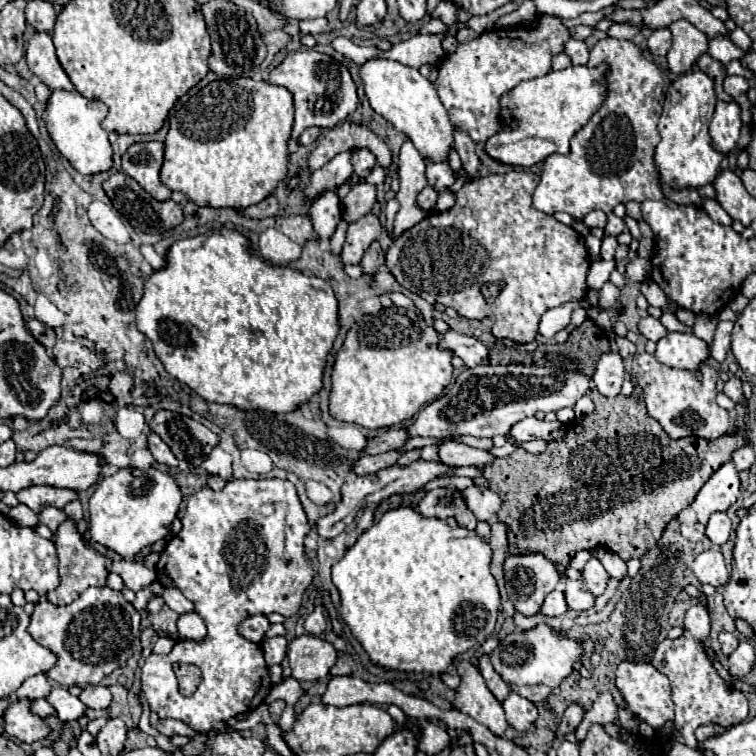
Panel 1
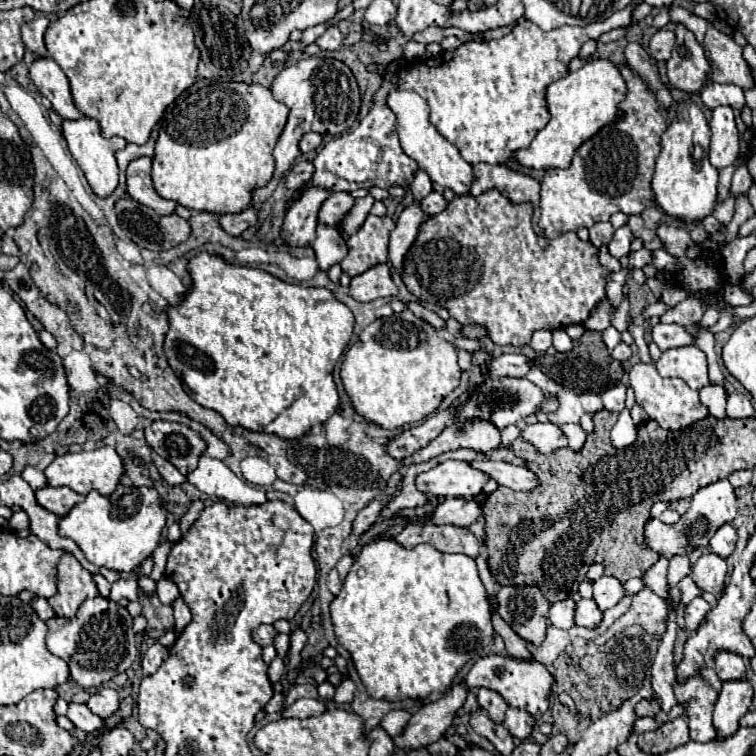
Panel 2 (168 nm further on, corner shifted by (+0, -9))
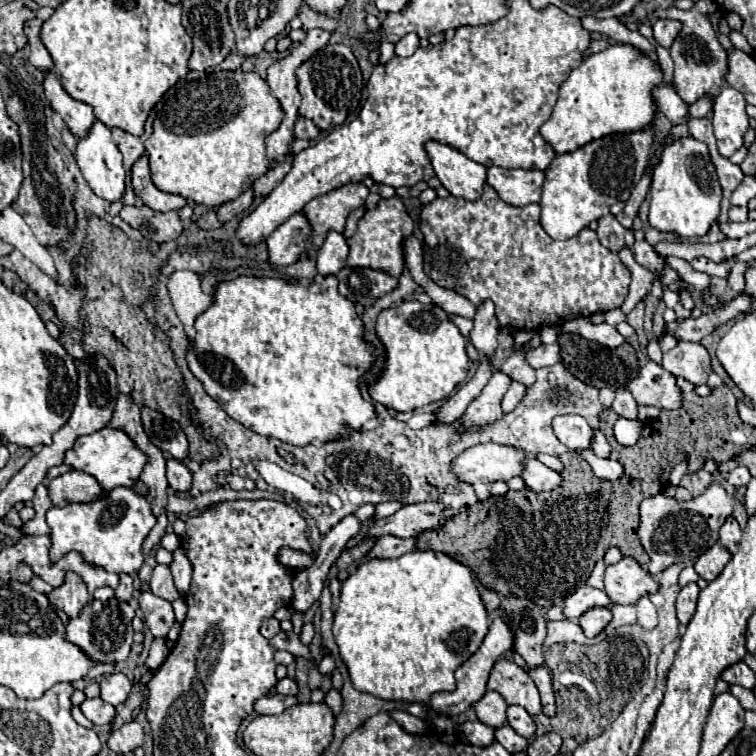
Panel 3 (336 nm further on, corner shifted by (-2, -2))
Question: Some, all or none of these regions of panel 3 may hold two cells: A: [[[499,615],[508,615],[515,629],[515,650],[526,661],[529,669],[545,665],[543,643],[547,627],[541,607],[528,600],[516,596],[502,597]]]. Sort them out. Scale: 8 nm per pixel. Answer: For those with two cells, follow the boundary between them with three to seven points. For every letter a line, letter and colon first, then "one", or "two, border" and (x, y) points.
A: one

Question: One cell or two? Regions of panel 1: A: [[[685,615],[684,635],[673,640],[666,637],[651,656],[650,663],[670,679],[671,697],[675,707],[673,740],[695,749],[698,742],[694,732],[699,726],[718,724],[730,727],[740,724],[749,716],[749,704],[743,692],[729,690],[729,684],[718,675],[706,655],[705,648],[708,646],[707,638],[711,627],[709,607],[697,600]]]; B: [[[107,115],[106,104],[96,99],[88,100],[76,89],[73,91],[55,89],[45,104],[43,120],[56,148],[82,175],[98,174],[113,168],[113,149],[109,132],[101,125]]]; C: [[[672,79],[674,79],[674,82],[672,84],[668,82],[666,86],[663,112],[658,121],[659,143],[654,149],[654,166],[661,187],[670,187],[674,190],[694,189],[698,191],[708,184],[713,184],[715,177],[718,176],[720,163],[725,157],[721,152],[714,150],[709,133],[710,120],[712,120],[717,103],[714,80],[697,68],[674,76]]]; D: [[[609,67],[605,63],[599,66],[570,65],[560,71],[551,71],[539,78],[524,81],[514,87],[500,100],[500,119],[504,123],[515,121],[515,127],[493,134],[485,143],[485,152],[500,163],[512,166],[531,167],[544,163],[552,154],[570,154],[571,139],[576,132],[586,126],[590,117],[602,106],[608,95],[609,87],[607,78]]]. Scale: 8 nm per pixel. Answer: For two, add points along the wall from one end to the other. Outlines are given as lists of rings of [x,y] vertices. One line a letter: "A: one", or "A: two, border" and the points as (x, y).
A: one
B: one
C: one
D: one

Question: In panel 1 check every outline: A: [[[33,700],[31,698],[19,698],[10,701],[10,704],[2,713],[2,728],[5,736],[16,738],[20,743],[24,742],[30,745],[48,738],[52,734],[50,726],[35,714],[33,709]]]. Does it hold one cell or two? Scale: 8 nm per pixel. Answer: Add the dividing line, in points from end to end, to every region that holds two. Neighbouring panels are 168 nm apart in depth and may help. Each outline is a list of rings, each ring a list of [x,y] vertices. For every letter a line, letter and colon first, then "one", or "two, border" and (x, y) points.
A: one

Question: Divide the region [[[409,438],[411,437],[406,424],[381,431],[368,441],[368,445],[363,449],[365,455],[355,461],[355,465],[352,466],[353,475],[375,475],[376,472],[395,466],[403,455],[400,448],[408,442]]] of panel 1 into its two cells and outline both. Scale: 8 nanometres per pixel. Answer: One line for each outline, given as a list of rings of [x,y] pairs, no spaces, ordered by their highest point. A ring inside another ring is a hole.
[[[406,424],[390,427],[369,440],[368,445],[363,451],[365,454],[376,455],[382,454],[383,452],[399,450],[408,442],[409,438],[411,437],[407,431]]]
[[[400,449],[376,455],[365,454],[359,457],[358,461],[355,461],[355,465],[352,466],[353,475],[375,475],[376,472],[395,466],[402,455]]]

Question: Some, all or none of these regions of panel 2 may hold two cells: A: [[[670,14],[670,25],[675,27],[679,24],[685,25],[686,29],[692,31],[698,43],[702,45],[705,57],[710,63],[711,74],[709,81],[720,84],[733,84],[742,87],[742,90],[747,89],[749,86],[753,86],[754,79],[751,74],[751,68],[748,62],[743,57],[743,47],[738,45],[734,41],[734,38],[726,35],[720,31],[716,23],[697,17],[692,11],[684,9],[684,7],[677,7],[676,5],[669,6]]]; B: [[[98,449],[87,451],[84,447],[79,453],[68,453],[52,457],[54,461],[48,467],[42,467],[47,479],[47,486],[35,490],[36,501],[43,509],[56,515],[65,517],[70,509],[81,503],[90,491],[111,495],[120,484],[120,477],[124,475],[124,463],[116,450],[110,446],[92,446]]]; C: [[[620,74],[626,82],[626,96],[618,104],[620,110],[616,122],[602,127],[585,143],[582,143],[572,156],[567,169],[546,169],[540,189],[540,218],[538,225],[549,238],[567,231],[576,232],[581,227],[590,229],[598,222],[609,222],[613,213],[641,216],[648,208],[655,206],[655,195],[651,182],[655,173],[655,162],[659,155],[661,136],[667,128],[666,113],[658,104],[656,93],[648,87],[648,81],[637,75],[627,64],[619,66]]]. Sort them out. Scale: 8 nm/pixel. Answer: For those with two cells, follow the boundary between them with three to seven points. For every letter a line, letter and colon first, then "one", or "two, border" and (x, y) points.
A: one
B: two, border (47, 486), (69, 486), (75, 492), (84, 495)
C: one

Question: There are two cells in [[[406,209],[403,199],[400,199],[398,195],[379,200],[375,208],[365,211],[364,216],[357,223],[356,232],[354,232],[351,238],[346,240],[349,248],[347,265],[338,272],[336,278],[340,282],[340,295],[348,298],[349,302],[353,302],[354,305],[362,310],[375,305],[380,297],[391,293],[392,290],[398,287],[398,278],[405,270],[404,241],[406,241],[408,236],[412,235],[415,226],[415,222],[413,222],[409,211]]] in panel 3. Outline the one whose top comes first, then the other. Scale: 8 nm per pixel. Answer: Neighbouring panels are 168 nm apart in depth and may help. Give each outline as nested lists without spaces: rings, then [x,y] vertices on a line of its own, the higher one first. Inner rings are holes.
[[[398,195],[381,199],[372,210],[365,211],[357,223],[356,232],[346,240],[349,248],[347,266],[380,270],[393,278],[400,278],[405,270],[404,241],[414,232],[415,222]]]
[[[344,266],[338,275],[336,276],[339,283],[340,295],[344,298],[348,298],[349,302],[353,302],[358,308],[364,310],[372,305],[375,305],[376,301],[379,301],[380,297],[385,294],[391,293],[396,287],[398,287],[399,280],[389,276],[380,270],[371,270],[370,268],[352,268],[350,266]]]

